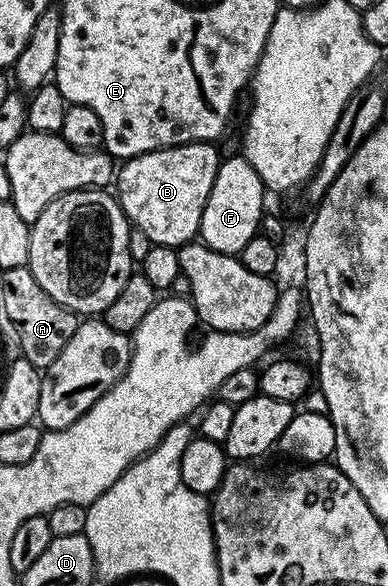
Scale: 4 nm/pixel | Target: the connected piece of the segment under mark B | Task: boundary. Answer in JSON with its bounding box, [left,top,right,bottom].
[116,141,220,247]

